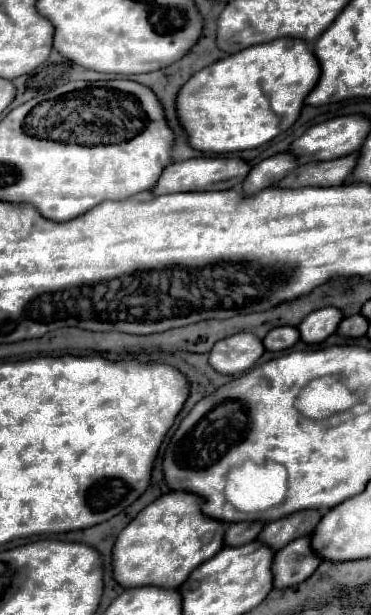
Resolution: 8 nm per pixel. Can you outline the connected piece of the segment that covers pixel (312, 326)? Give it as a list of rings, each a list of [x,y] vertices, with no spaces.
[[[326,307],[326,309],[318,309],[314,313],[310,313],[298,327],[300,331],[300,339],[306,345],[316,345],[322,343],[326,337],[330,337],[338,323],[342,319],[342,313],[334,307]]]

